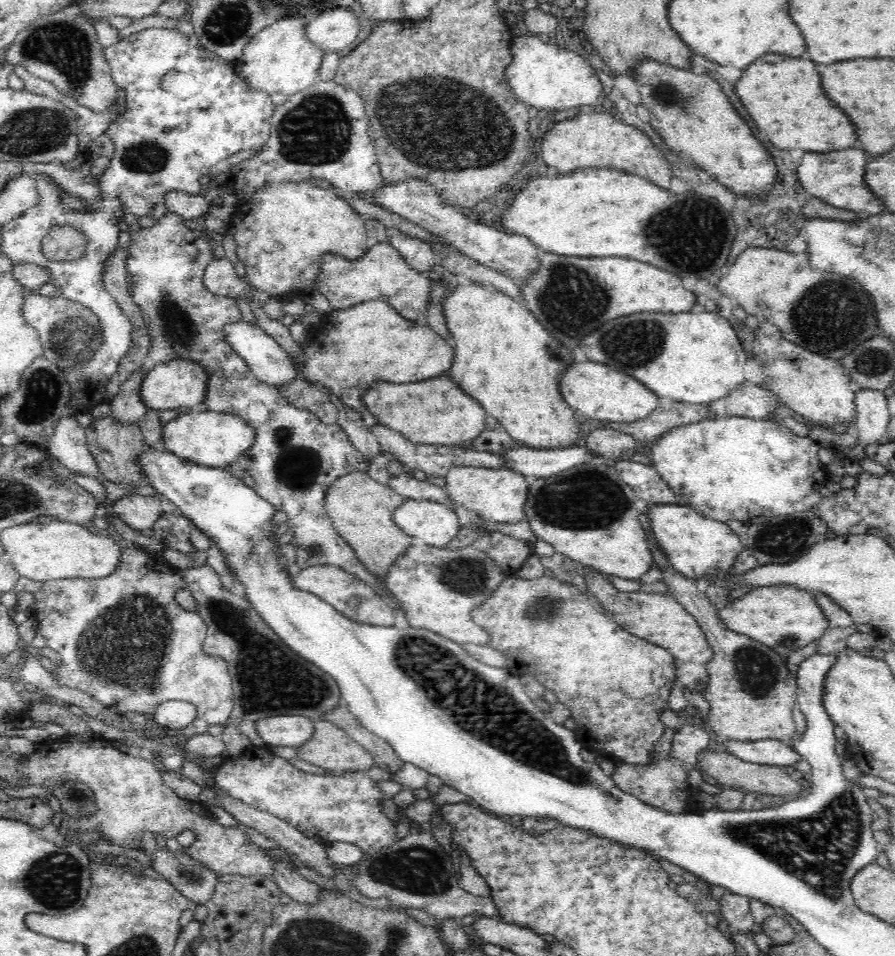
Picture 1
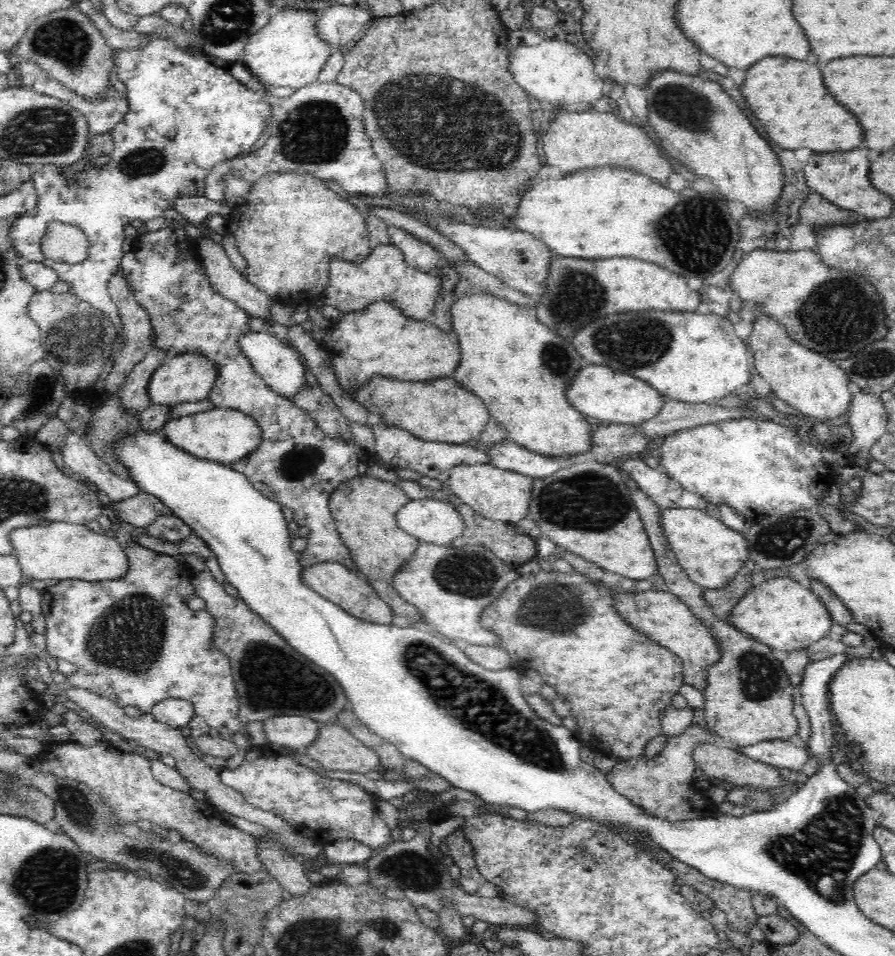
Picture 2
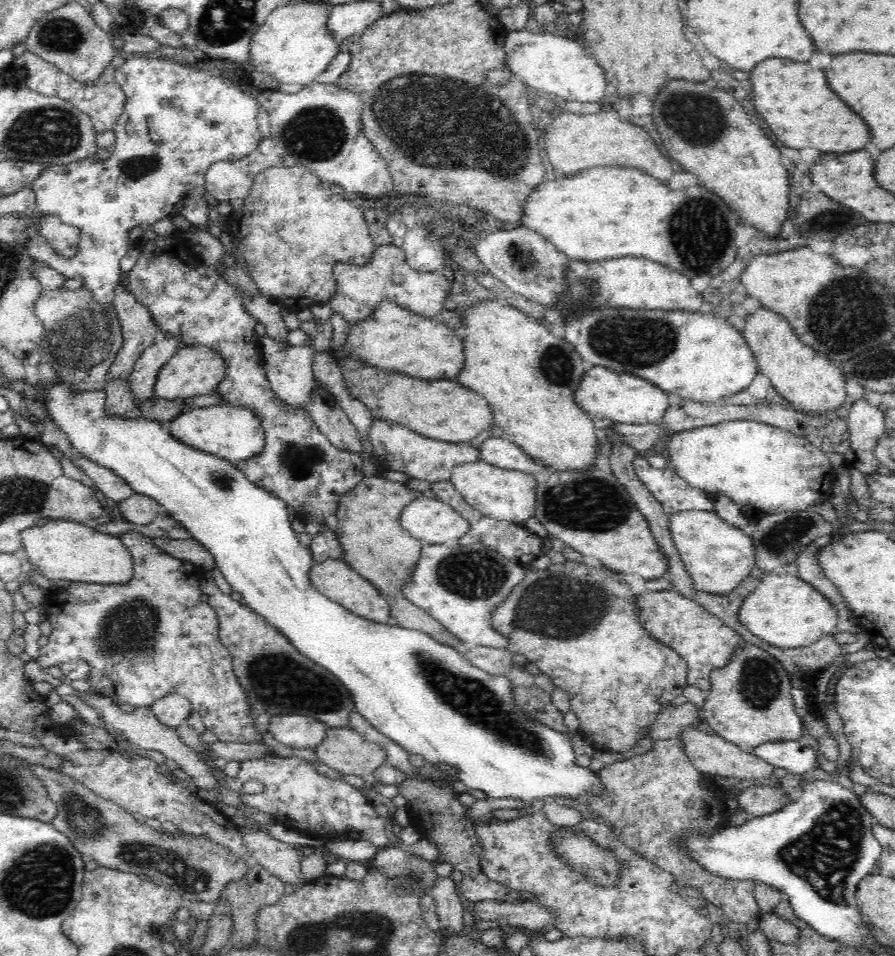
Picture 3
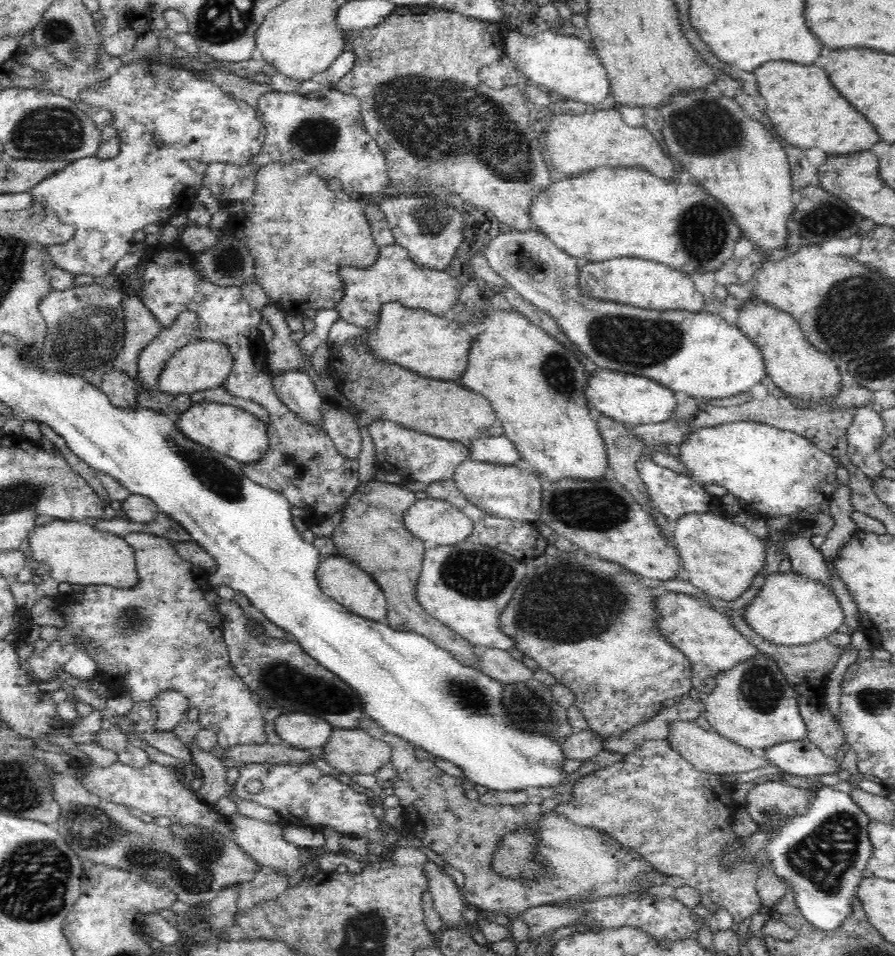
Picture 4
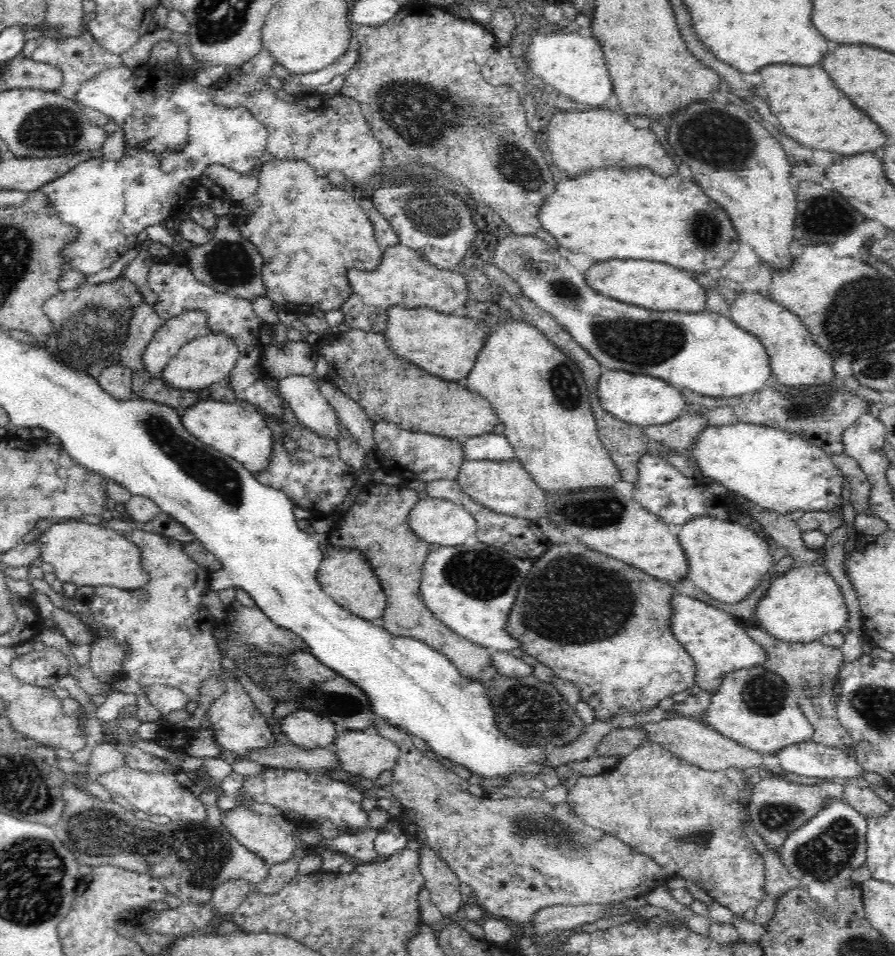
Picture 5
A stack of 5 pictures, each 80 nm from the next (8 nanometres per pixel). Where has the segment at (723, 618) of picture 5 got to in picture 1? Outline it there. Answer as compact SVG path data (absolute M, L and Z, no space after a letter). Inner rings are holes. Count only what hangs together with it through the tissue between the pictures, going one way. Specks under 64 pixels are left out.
M578 564L576 570L584 579L589 592L597 597L597 600L624 629L638 638L644 638L652 644L666 648L676 657L678 684L704 692L709 677L707 664L714 658L714 651L698 621L684 609L680 602L677 602L669 593L621 592L611 583L608 575L586 564Z

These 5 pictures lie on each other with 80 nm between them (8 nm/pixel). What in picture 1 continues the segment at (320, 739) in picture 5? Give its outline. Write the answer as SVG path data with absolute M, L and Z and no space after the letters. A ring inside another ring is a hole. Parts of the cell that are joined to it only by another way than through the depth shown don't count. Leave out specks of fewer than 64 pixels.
M300 715L270 716L256 722L267 745L298 748L314 736L315 722Z

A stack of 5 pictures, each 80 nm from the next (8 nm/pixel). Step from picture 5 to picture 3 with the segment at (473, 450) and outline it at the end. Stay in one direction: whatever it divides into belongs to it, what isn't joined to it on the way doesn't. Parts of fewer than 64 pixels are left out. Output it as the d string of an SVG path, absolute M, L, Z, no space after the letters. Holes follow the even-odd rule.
M488 436L478 449L478 455L479 460L500 468L518 469L528 473L545 470L545 466L531 460L516 443L504 436Z

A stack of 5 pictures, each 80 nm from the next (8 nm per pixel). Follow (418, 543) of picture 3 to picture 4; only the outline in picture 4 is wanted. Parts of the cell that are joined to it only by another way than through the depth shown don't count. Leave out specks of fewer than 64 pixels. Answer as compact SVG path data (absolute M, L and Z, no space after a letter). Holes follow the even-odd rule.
M375 479L360 483L342 508L342 524L334 529L334 532L344 534L332 533L331 539L337 548L337 554L354 559L378 582L387 601L384 622L390 628L396 632L412 632L424 636L438 648L447 650L460 664L482 672L481 649L426 613L418 601L417 585L425 554L424 541L406 528L404 520L406 510L417 500L416 493L400 484Z

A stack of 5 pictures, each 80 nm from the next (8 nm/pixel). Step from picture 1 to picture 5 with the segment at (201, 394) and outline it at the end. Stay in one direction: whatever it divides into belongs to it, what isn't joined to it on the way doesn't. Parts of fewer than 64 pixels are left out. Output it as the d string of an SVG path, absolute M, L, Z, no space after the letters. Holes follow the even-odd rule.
M212 332L206 336L196 337L182 345L176 356L163 371L162 379L174 387L184 389L203 389L211 384L224 380L237 366L240 349L230 335L223 332Z

